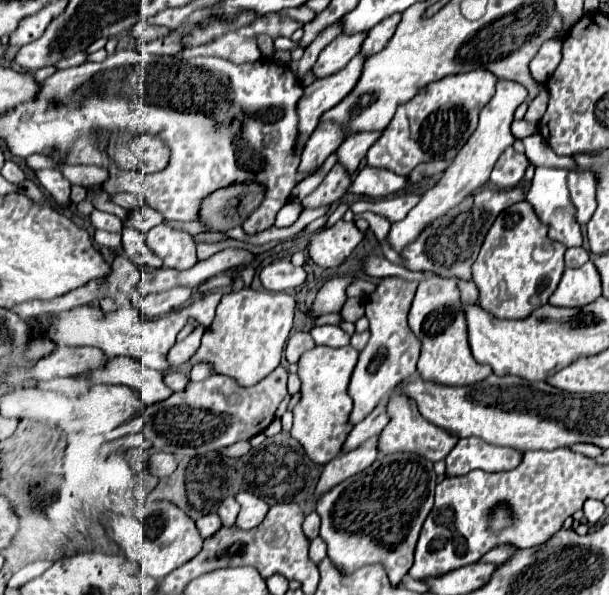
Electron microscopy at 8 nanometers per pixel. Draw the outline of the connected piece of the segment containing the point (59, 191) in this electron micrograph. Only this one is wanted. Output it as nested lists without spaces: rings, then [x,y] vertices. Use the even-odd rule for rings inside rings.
[[[42,169],[42,171],[36,171],[36,177],[40,181],[40,185],[58,201],[62,203],[64,209],[70,207],[70,182],[62,177],[60,171],[54,171],[54,169]]]

